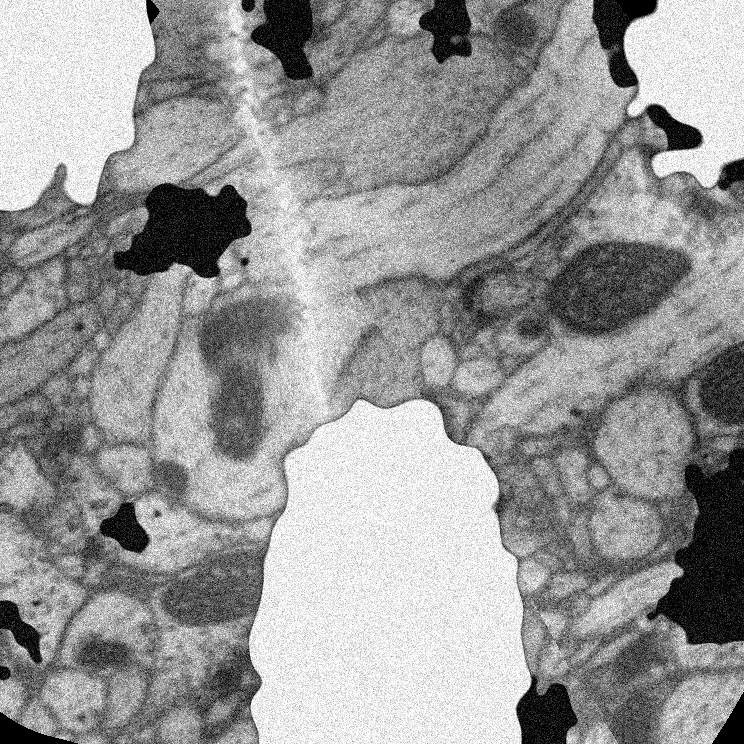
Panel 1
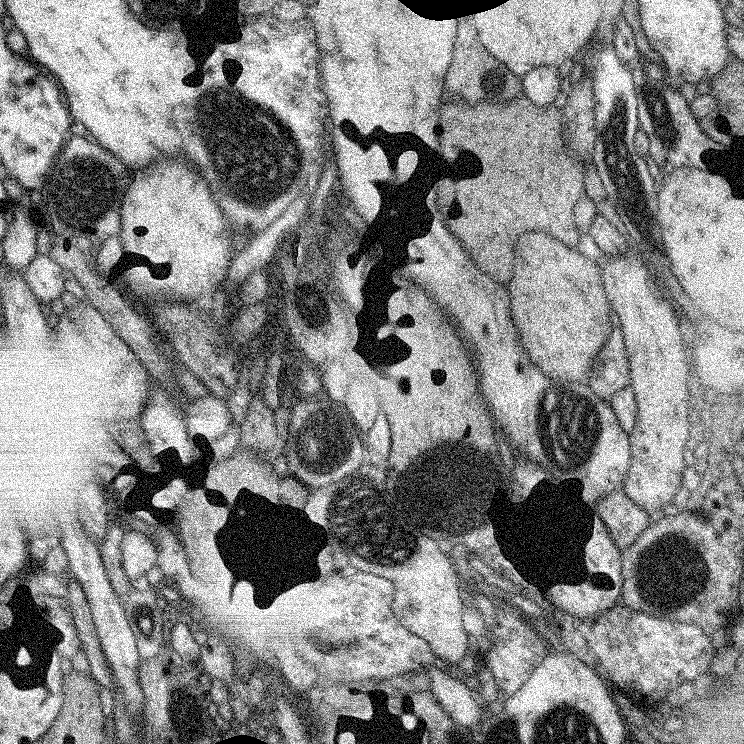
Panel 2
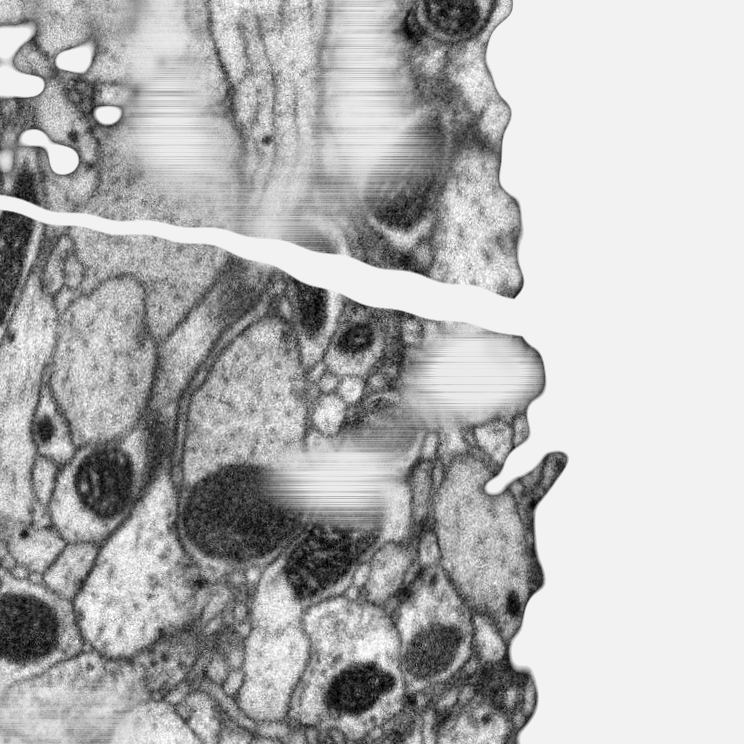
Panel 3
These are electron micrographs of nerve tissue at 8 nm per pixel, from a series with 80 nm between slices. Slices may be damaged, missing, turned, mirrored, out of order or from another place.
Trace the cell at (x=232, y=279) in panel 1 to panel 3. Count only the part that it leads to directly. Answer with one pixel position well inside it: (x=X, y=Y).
(x=51, y=434)

